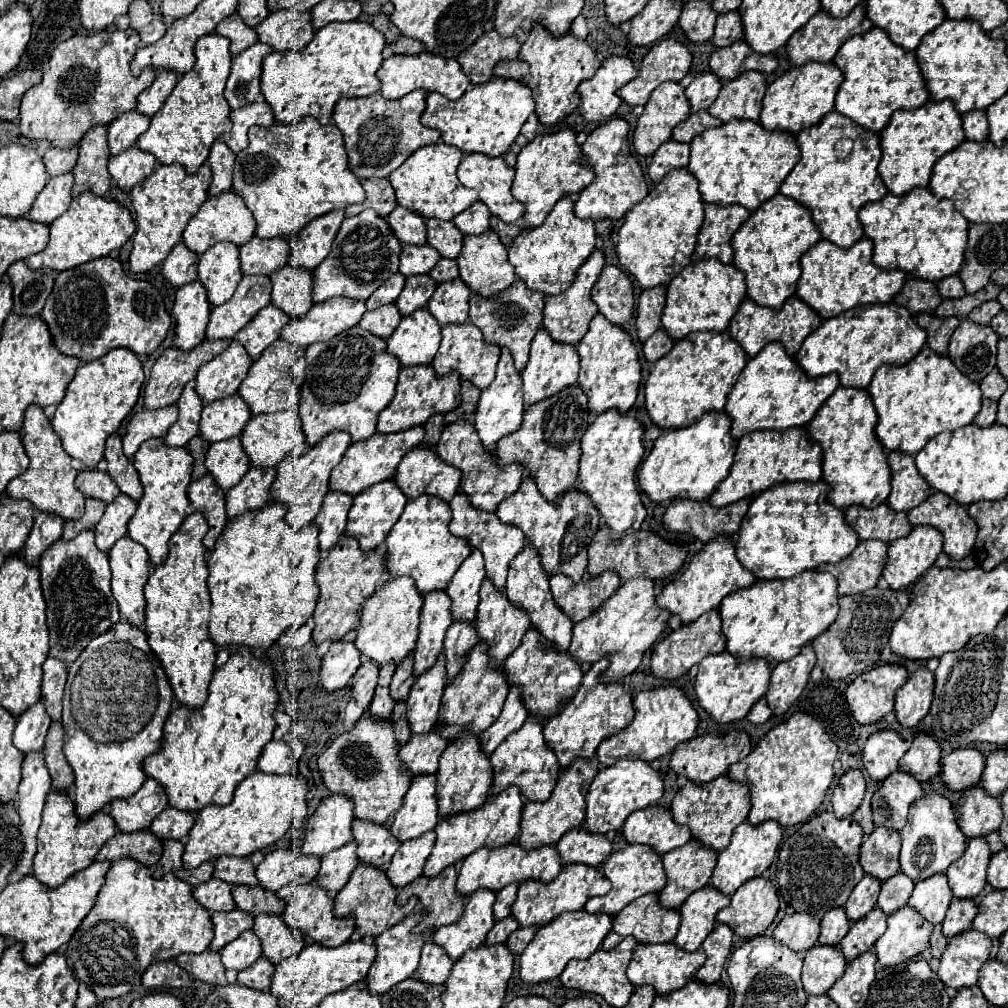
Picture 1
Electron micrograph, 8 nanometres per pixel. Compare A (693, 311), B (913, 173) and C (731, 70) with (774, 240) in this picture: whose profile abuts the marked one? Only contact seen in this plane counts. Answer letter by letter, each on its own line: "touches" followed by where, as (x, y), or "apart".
A: touches (744, 277)
B: apart
C: apart

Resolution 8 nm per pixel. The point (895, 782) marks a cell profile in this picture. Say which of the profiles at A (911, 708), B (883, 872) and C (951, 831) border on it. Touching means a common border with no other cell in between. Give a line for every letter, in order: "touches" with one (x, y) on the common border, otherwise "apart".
A: apart
B: touches (886, 829)
C: touches (910, 809)

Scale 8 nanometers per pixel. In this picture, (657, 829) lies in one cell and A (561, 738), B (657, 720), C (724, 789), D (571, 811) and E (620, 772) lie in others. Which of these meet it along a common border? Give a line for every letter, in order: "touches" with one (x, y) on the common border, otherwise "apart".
A: apart
B: apart
C: touches (680, 824)
D: apart
E: touches (635, 811)

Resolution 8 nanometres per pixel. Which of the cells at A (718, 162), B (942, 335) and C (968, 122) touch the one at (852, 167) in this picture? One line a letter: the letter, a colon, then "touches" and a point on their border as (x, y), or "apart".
A: touches (794, 166)
B: apart
C: apart

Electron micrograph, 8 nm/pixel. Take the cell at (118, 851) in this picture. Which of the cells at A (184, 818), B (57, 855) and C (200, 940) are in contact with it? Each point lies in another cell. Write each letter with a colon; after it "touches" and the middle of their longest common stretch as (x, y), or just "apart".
A: touches (155, 835)
B: touches (104, 844)
C: touches (132, 861)

